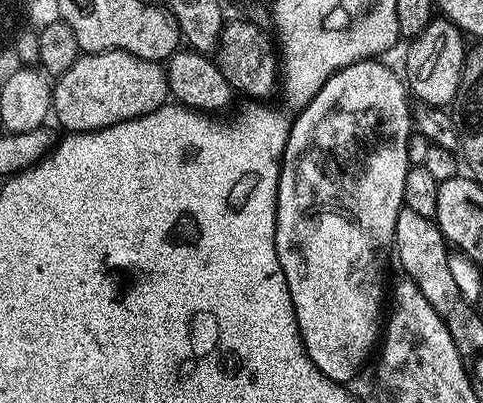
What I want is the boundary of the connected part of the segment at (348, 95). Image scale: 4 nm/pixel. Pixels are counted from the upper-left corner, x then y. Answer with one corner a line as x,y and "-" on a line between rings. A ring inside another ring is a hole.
363,59
349,67
336,71
322,89
299,108
300,116
291,120
288,128
288,140
284,150
284,158
280,165
280,184
276,198
276,248
278,261
282,265
282,273
286,277
286,285
290,289
290,301
294,305
294,313
300,330
300,340
304,343
310,361
330,381
341,385
351,384
351,379
360,371
360,366
368,359
368,354
377,346
382,335
382,311
380,306
386,303
386,287
384,291
384,254
396,242
394,225
398,221
398,213
404,206
404,190
406,189
406,173
408,172
408,139
414,134
414,107
408,104
410,92
405,80
395,75
386,64
376,59

